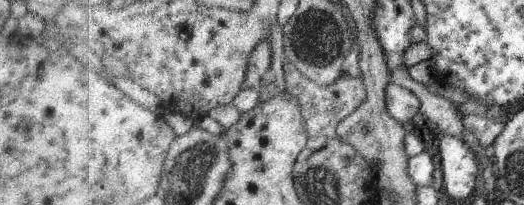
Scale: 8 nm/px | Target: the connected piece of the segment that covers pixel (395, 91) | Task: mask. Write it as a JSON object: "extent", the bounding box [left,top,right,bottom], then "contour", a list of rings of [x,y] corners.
{"extent":[385,84,420,123],"contour":[[[396,84],[386,86],[385,102],[390,115],[403,123],[411,122],[420,109],[420,100],[410,90]]]}

